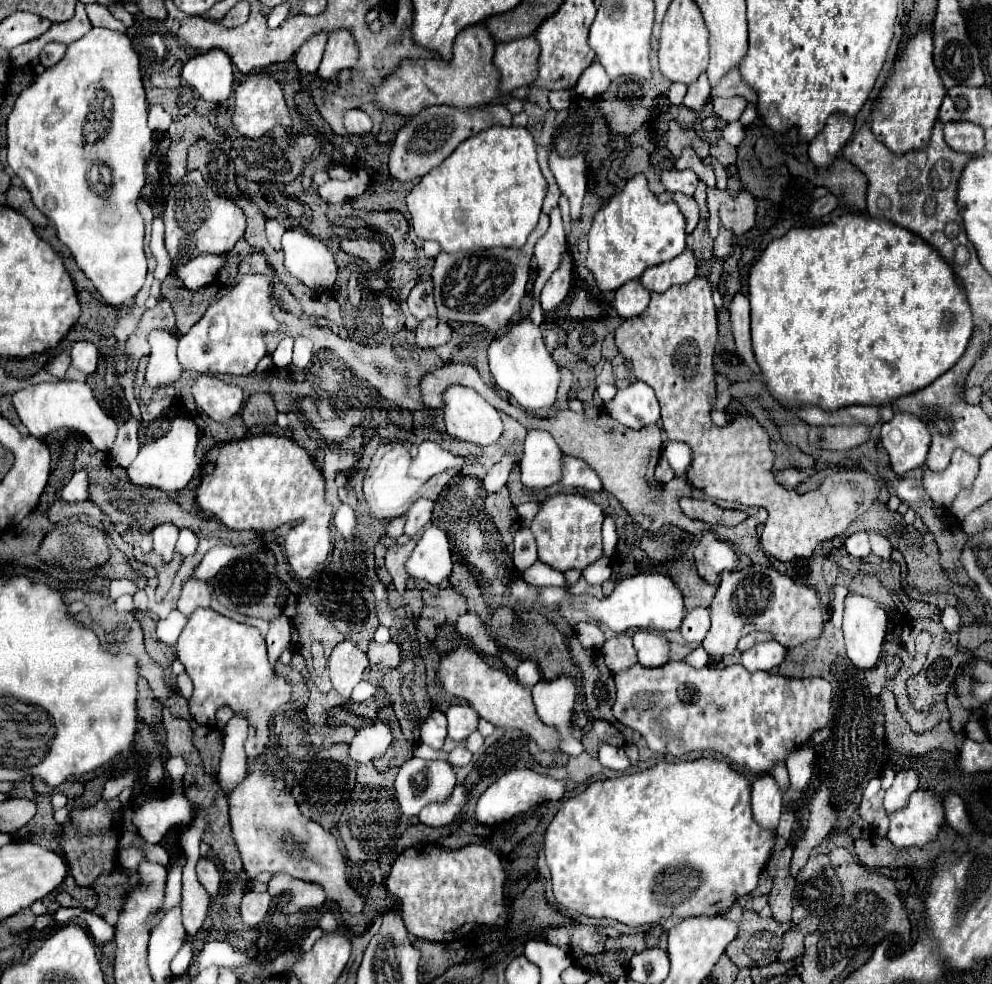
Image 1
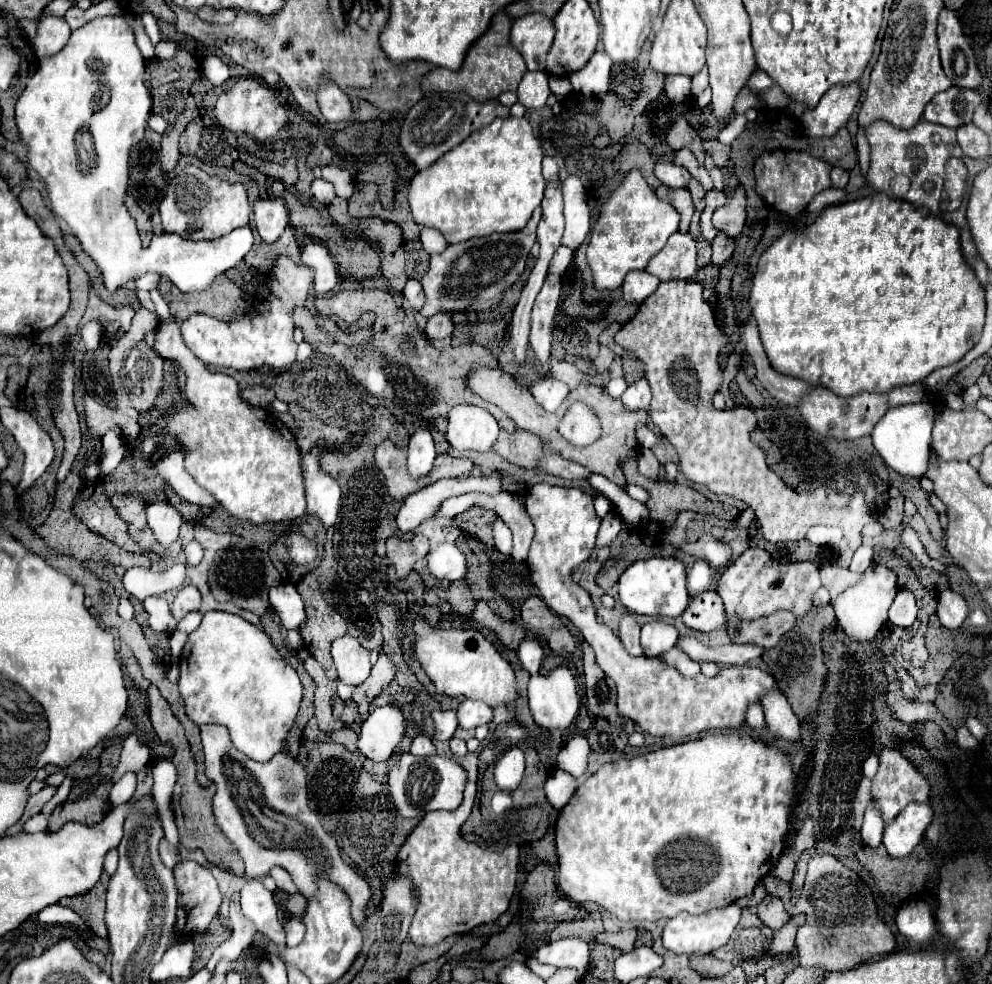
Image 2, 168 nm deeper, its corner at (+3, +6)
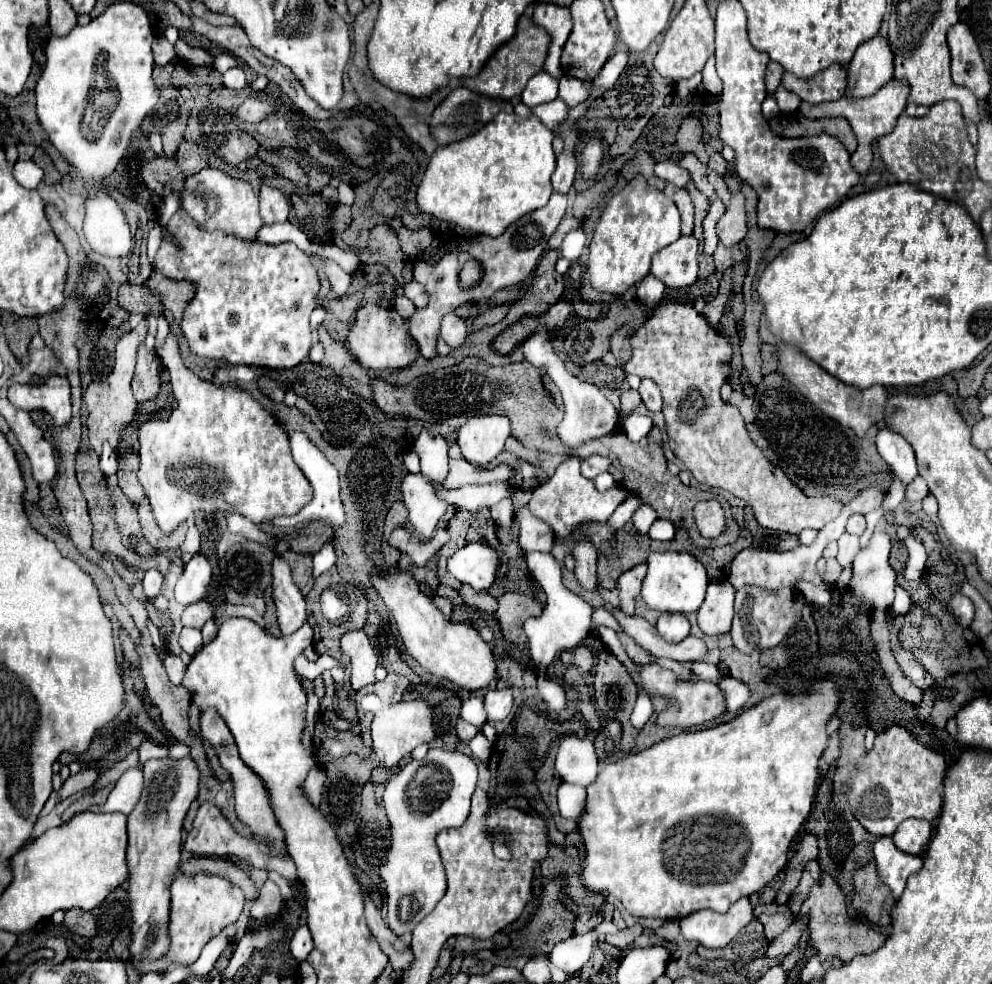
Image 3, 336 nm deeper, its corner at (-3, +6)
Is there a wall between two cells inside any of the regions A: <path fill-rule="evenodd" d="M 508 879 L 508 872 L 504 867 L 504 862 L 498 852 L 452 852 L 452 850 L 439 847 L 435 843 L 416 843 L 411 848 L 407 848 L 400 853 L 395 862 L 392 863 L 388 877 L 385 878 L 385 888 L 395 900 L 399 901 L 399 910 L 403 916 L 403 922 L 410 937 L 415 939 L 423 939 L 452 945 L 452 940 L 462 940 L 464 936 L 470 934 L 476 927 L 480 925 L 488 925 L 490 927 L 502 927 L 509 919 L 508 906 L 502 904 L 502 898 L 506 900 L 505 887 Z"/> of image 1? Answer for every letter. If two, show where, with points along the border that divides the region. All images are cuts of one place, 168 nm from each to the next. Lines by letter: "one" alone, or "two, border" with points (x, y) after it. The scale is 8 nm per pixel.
A: one

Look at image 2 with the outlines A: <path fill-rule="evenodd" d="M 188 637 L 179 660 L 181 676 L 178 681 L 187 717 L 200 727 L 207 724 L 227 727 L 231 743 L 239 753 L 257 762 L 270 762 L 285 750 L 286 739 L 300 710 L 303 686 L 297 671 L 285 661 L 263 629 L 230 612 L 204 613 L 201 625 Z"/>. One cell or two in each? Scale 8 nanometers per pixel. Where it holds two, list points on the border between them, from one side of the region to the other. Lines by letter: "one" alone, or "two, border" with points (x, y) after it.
A: one

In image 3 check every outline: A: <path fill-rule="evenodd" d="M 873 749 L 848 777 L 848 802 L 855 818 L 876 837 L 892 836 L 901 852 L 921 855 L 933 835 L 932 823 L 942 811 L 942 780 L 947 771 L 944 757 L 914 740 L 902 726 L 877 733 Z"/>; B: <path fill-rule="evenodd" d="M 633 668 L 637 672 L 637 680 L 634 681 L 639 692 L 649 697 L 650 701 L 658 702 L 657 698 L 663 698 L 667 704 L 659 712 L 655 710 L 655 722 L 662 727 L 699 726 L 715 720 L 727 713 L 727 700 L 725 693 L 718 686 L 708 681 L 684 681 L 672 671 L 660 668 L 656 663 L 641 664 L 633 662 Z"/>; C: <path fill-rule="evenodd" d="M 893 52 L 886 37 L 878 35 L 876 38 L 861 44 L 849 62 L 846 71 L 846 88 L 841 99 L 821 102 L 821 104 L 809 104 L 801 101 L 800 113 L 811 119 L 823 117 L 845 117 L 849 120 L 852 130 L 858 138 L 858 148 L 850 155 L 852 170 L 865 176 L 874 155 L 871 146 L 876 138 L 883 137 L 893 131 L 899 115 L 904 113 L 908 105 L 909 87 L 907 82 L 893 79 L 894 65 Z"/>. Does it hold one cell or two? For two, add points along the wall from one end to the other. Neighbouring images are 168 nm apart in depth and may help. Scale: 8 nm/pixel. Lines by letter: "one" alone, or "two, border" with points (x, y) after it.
A: two, border (932, 822), (923, 818), (907, 817), (893, 831), (892, 835)
B: one
C: two, border (892, 79), (867, 97), (855, 99), (843, 97)

